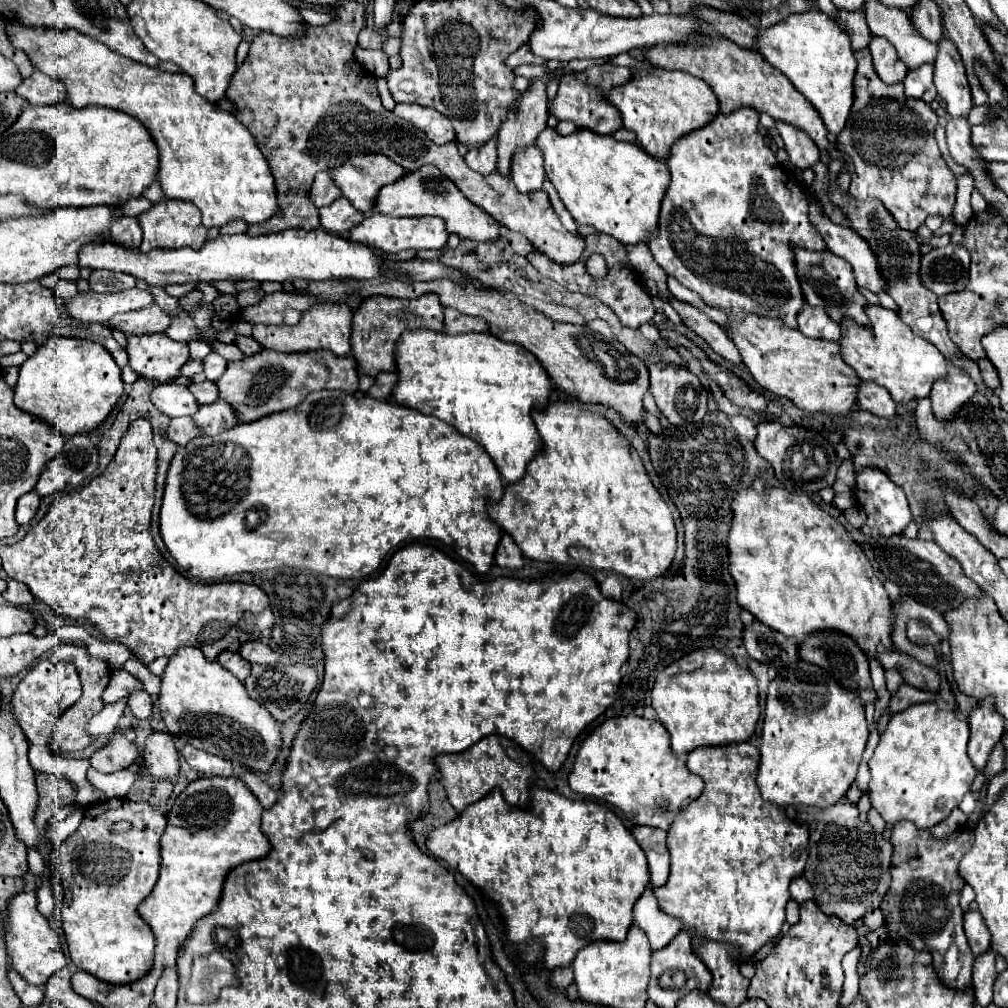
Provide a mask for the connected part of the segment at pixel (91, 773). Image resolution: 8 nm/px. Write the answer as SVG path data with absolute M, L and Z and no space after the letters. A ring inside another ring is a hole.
M88 770L88 780L94 788L102 790L108 798L124 798L128 794L137 774L122 770L112 774L100 774L96 770Z

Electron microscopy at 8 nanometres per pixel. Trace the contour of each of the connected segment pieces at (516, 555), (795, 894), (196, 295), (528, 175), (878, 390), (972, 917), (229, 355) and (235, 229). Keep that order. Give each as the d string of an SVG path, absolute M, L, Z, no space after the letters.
M502 534L502 540L496 550L496 564L500 568L508 568L508 570L520 570L524 564L520 550L516 548L514 540L508 534Z
M804 876L796 878L796 880L790 884L790 894L792 894L792 898L794 898L798 904L802 904L802 902L814 898L812 886L810 886L810 882L808 882Z
M194 290L194 292L190 292L188 296L180 298L180 308L182 308L184 312L190 312L190 310L194 310L200 302L202 302L202 292Z
M530 144L530 148L522 148L518 156L514 156L512 164L512 180L520 192L540 190L546 180L542 168L542 152L538 152L538 144Z
M860 382L858 388L858 406L878 418L894 418L896 416L896 402L886 392L886 388L878 384Z
M972 910L964 912L964 932L966 932L968 944L970 944L974 956L990 950L990 932L988 932L980 912L972 912Z
M210 342L212 350L218 352L220 356L224 356L228 362L236 362L236 360L244 360L244 354L238 350L236 344L224 344L224 342Z
M237 218L236 220L233 220L232 222L229 222L226 224L226 226L223 226L220 229L220 234L222 235L233 235L238 233L244 233L248 229L248 224L241 218Z

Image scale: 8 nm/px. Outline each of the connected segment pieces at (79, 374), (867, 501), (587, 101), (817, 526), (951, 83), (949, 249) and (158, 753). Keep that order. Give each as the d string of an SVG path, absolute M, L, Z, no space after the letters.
M52 336L20 366L14 404L22 412L56 426L66 438L92 432L100 426L120 400L122 386L120 368L104 346L80 338Z
M876 466L864 468L862 472L856 474L856 486L854 486L854 498L856 502L862 506L862 510L866 512L866 522L860 528L868 538L890 538L894 534L900 534L912 520L910 516L910 508L908 508L908 500L902 492L902 488L898 488L896 484L890 484L890 478Z
M614 64L592 66L592 68L584 70L582 74L576 74L572 82L560 84L560 90L558 90L556 98L550 102L550 114L556 116L558 120L570 120L576 126L588 128L596 134L616 132L616 130L622 128L622 116L608 102L608 94L614 86L626 84L632 76L634 76L634 72L630 68L622 68L622 66L614 66Z
M752 488L742 490L732 500L732 528L728 534L730 574L736 580L738 604L752 612L762 624L796 638L798 642L818 630L836 630L850 636L864 652L868 660L878 662L878 644L892 648L894 612L892 602L876 578L870 560L864 550L852 540L844 526L828 512L818 508L806 494L790 492L786 488L768 488L758 494Z
M946 38L938 44L938 58L934 62L934 68L934 84L938 88L938 96L946 100L948 114L966 118L974 102L970 96L970 86L964 74L960 54Z
M962 244L932 248L920 260L920 280L934 294L962 292L968 284L970 254Z
M152 730L146 746L144 746L144 760L146 760L146 770L144 774L152 778L164 778L164 780L174 780L178 776L180 768L180 752L172 740L170 734L166 732L156 732Z

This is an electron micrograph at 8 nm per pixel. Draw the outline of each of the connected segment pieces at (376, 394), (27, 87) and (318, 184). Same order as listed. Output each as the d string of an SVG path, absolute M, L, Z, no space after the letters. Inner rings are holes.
M388 372L388 374L378 374L376 376L376 382L374 386L366 392L366 396L370 398L378 398L378 400L390 400L392 398L392 390L396 386L398 378L394 372Z
M34 70L30 78L22 80L22 84L16 88L16 94L22 96L32 106L50 106L58 102L68 102L66 86L38 70Z
M318 172L314 186L312 186L312 202L322 208L322 206L330 206L334 200L338 200L342 196L342 190L338 186L334 186L334 180L330 176L330 172Z

